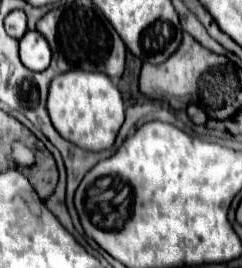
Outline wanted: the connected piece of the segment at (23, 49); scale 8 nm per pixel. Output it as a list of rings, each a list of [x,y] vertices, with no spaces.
[[[27,32],[19,40],[19,54],[21,54],[21,62],[33,72],[41,72],[49,68],[51,50],[47,40],[39,32]]]

